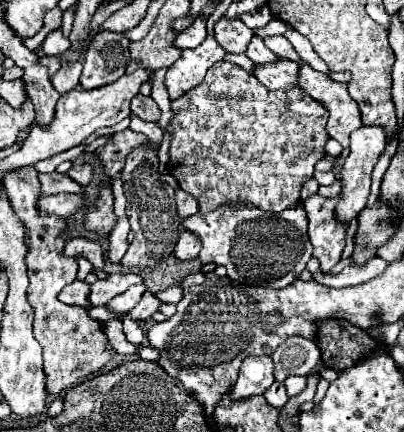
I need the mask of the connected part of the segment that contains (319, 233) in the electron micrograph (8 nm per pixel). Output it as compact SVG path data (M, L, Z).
M310 196L304 200L304 208L308 212L310 228L308 236L314 246L314 258L320 262L322 272L330 272L342 256L342 246L346 238L346 226L336 220L336 198L322 198L322 196Z

